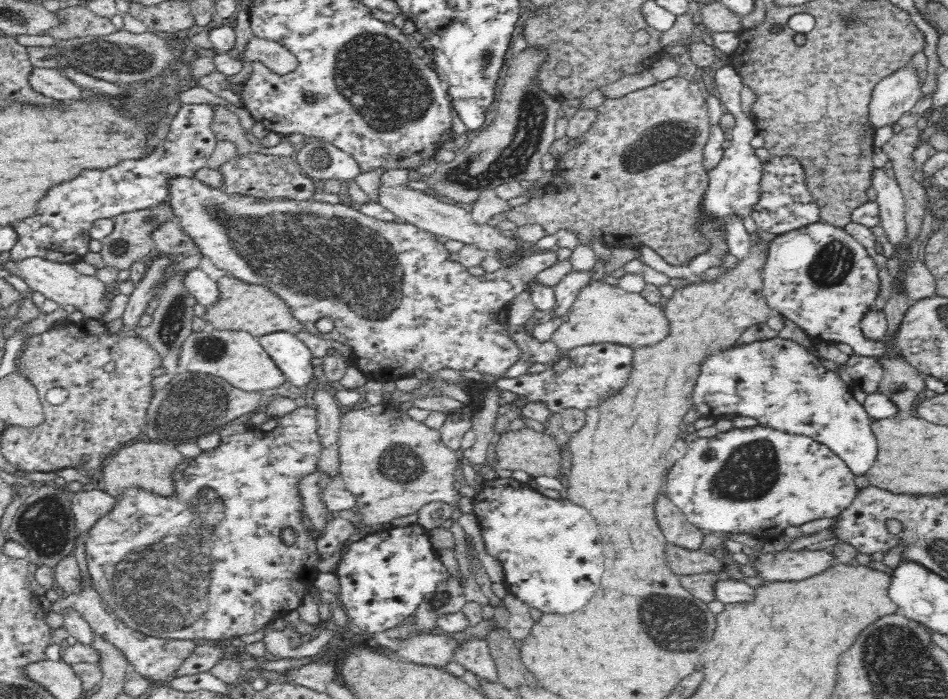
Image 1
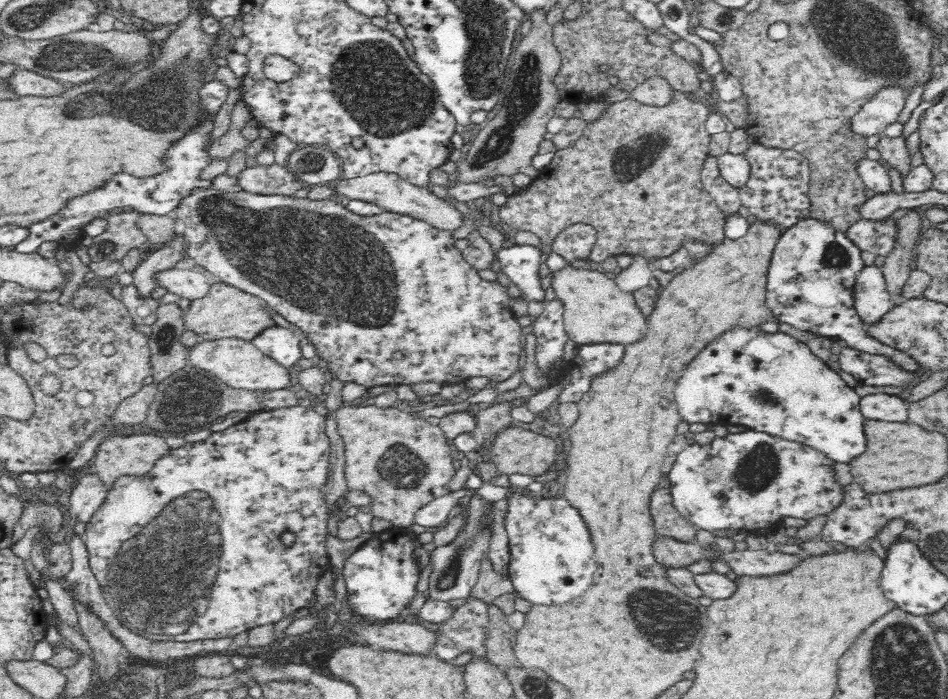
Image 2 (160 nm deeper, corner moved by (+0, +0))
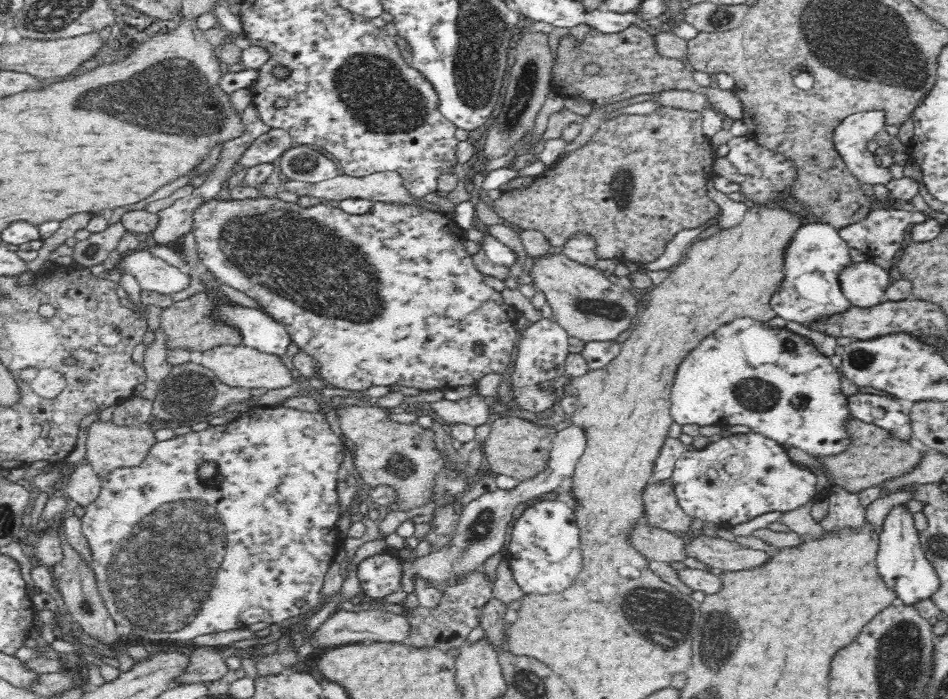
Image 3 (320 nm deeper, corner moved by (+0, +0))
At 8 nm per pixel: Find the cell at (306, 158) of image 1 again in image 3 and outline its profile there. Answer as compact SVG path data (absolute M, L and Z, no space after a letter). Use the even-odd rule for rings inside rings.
M310 145L288 149L280 158L281 171L288 180L316 184L340 174L331 156Z

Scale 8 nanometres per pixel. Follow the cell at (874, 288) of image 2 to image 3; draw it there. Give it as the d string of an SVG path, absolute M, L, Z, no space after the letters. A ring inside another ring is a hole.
M870 259L852 263L842 270L842 294L853 306L872 309L883 304L888 286L889 272L876 266Z

